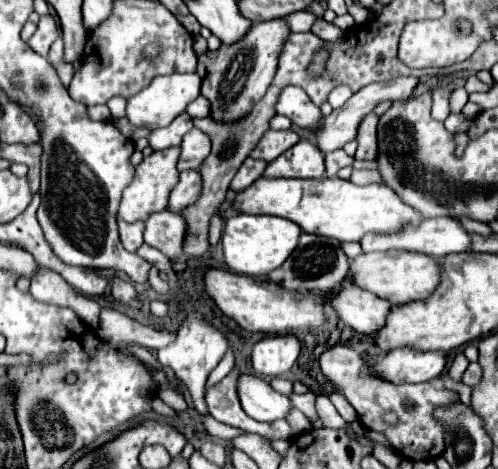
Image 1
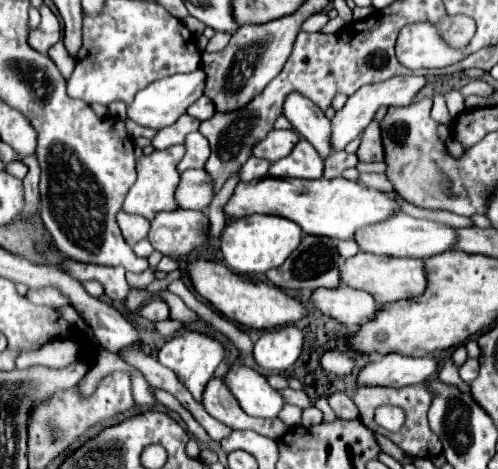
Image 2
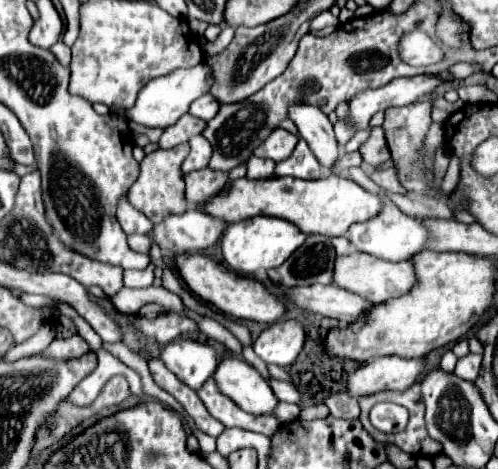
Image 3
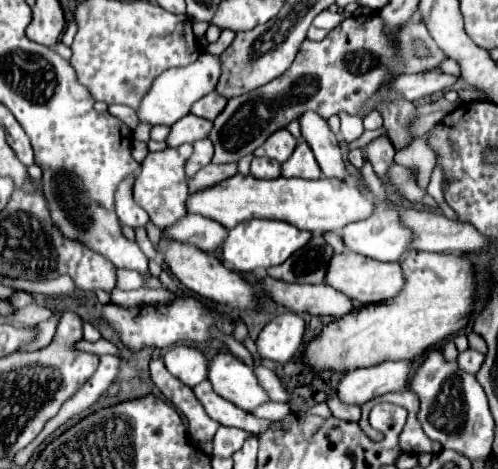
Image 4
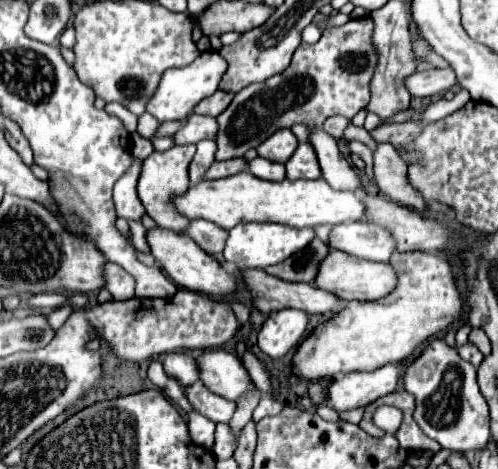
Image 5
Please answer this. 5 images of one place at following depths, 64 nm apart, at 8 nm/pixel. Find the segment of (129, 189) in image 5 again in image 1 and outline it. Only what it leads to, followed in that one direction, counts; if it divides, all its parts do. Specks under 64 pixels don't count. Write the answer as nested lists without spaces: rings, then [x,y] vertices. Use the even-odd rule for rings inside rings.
[[[118,220],[118,228],[120,228],[120,238],[122,238],[124,248],[128,248],[130,252],[136,252],[136,250],[140,248],[140,244],[144,242],[144,240],[142,240],[144,222],[142,222],[142,220],[136,220],[136,222]]]

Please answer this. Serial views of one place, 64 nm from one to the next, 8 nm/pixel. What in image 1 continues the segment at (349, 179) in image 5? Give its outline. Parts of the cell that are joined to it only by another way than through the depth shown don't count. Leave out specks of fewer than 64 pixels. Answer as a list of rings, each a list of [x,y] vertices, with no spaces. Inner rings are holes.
[[[288,86],[282,90],[276,104],[276,112],[282,116],[288,116],[292,124],[312,134],[316,134],[316,130],[322,128],[322,122],[324,122],[320,108],[312,104],[312,100],[308,100],[308,94],[302,88],[296,88],[296,86]]]

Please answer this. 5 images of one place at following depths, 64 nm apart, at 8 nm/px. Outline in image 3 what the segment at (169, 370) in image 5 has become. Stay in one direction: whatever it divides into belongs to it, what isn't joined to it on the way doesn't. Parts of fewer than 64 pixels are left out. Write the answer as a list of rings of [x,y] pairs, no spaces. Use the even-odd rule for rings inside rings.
[[[180,336],[172,344],[166,344],[160,358],[164,360],[166,368],[176,374],[178,380],[194,390],[198,390],[204,380],[212,376],[218,364],[216,350],[212,346],[194,342],[186,336]]]

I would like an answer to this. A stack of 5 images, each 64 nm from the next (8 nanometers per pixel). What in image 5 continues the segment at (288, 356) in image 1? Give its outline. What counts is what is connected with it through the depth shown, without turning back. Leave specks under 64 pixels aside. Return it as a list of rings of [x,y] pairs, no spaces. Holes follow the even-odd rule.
[[[282,308],[272,312],[258,332],[258,346],[270,358],[284,356],[302,340],[308,326],[308,314],[296,308]]]

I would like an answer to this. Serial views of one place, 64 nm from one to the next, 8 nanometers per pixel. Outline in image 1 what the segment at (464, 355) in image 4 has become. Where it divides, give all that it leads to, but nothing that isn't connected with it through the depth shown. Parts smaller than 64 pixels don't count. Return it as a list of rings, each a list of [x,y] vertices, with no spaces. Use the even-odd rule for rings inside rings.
[[[470,362],[470,366],[466,368],[466,372],[462,374],[462,382],[468,386],[476,386],[482,378],[482,368],[478,362]]]

